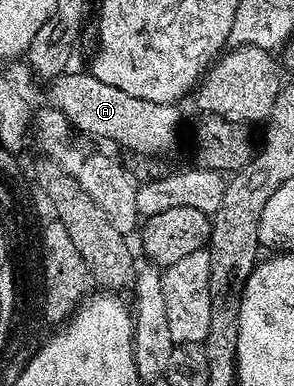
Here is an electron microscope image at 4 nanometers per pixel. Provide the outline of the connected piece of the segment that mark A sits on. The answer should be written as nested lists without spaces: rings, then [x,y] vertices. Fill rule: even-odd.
[[[65,71],[59,77],[51,78],[48,89],[47,104],[53,109],[62,111],[66,119],[74,126],[77,134],[88,137],[101,137],[104,141],[117,141],[124,149],[133,149],[136,153],[168,153],[176,145],[180,137],[180,105],[173,103],[150,103],[150,99],[138,99],[134,95],[126,95],[118,87],[110,87],[110,83],[102,83],[90,71],[72,73]]]

